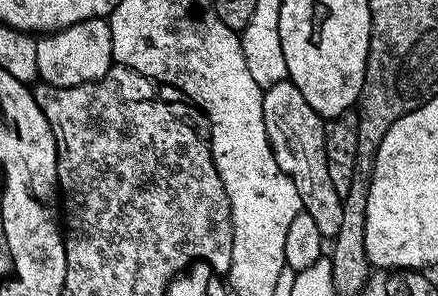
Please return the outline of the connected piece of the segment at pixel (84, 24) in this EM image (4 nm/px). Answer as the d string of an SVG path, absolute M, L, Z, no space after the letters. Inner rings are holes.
M106 18L77 21L77 25L69 25L60 31L52 31L44 34L38 40L37 73L42 82L49 85L57 85L58 87L72 87L73 85L96 83L101 77L105 77L105 73L113 66L112 53L111 24Z

